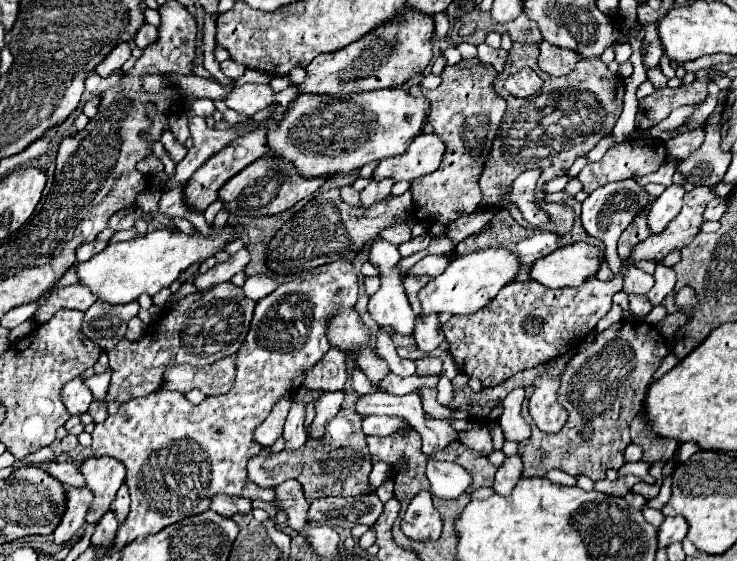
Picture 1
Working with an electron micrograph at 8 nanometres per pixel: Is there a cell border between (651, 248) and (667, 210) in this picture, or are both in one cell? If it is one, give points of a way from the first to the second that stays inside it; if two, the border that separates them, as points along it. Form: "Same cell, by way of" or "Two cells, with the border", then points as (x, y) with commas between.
Two cells, with the border (652, 235), (664, 231), (668, 227), (669, 222), (672, 222), (677, 217), (677, 214), (681, 211), (686, 192)

